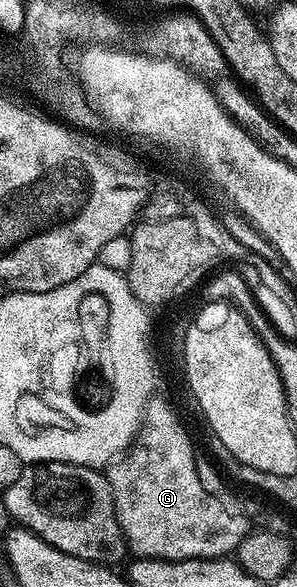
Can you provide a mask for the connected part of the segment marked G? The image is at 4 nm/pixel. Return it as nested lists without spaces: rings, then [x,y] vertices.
[[[160,398],[150,400],[145,406],[145,419],[141,426],[141,431],[137,433],[137,439],[133,441],[131,447],[108,469],[109,485],[115,498],[115,512],[119,518],[119,524],[125,534],[127,548],[130,553],[141,558],[151,560],[211,560],[214,558],[225,558],[236,553],[238,546],[243,542],[243,538],[251,531],[251,520],[237,520],[237,516],[229,516],[225,508],[221,508],[220,495],[211,493],[205,489],[205,484],[201,481],[201,476],[197,473],[197,460],[193,457],[193,444],[189,441],[189,436],[185,433],[185,428],[181,425],[181,420],[169,409],[169,404]]]

